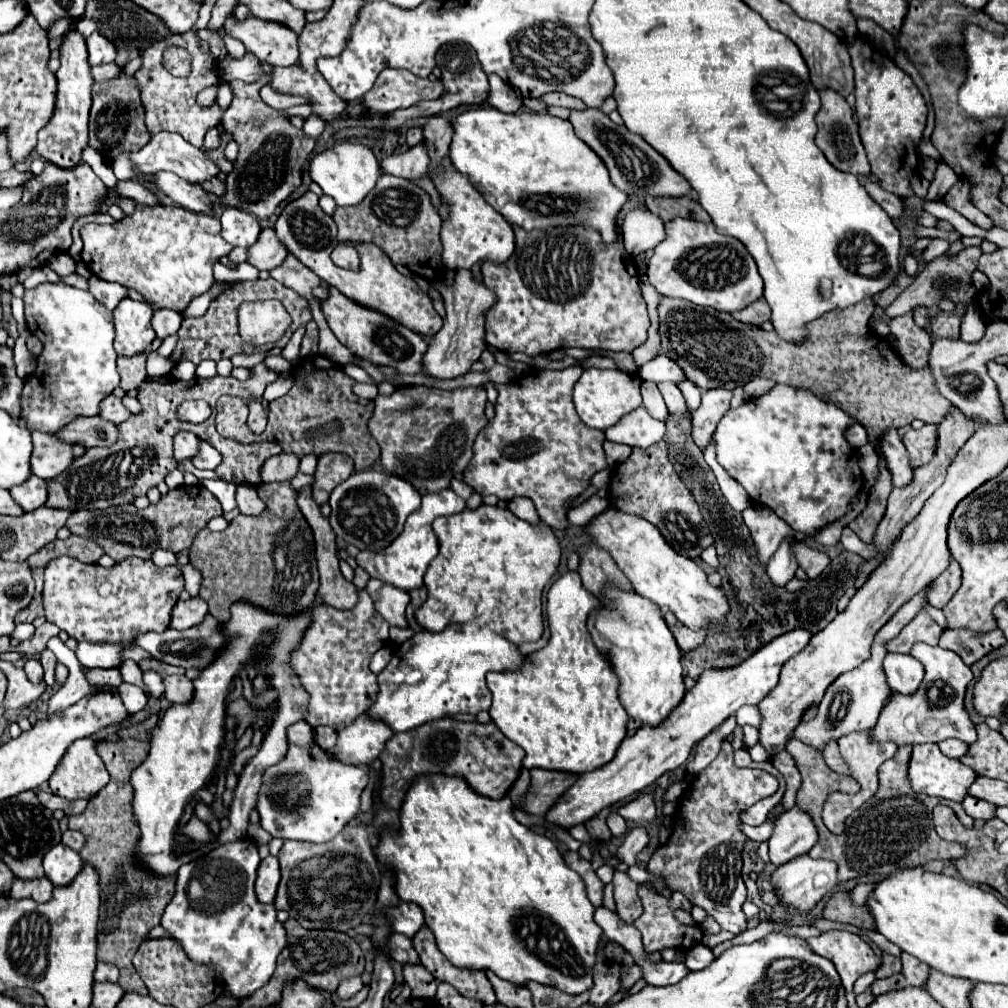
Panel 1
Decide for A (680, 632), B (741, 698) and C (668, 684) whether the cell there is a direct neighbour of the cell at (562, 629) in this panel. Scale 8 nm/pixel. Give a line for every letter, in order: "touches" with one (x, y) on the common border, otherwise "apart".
A: apart
B: touches (606, 762)
C: touches (609, 660)

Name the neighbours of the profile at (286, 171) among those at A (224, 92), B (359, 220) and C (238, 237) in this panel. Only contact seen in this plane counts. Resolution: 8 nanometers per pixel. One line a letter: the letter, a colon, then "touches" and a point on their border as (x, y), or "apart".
A: touches (232, 96)
B: apart
C: touches (244, 211)

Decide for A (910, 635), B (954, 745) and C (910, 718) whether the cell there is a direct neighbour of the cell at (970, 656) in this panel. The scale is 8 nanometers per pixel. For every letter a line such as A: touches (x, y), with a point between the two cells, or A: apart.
A: touches (939, 637)
B: apart
C: touches (955, 652)

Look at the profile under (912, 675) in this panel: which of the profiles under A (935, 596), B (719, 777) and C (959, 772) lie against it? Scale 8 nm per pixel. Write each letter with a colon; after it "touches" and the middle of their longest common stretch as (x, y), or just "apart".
A: apart
B: apart
C: apart

